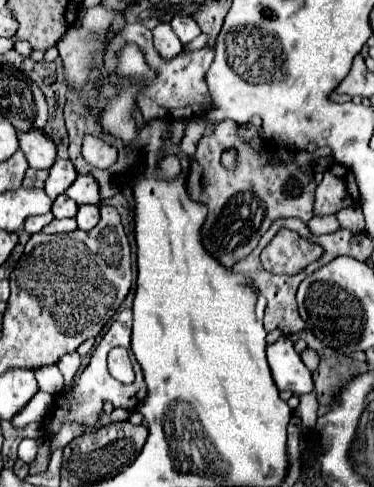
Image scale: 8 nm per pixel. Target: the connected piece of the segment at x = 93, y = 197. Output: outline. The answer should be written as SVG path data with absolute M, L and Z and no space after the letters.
M77 176L75 182L65 192L77 204L99 204L99 186L93 176Z

